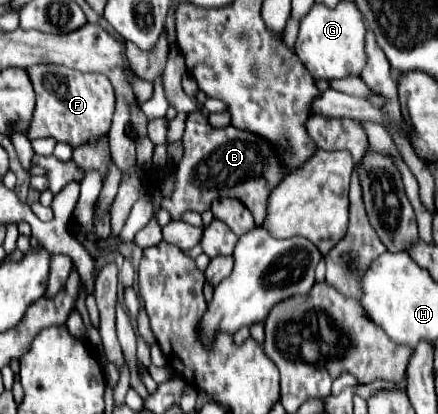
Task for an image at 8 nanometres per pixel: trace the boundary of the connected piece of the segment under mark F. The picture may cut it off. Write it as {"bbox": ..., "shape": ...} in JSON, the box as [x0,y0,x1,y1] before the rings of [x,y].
{"bbox":[25,64,115,148],"shape":[[[39,64],[25,68],[35,94],[37,106],[29,126],[29,140],[51,136],[57,142],[69,142],[73,148],[83,144],[91,136],[107,134],[115,112],[115,94],[111,82],[103,74],[83,74],[71,68]]]}

